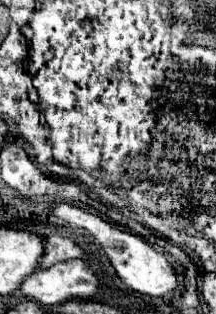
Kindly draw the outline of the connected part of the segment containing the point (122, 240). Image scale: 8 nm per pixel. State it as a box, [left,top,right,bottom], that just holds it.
[54,205,180,295]

